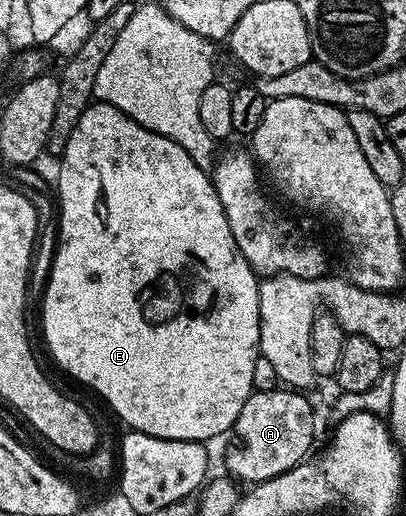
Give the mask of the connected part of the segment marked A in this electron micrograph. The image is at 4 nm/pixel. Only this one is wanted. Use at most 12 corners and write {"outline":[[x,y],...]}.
{"outline":[[288,387],[243,403],[228,476],[260,483],[310,456],[313,405]]}

